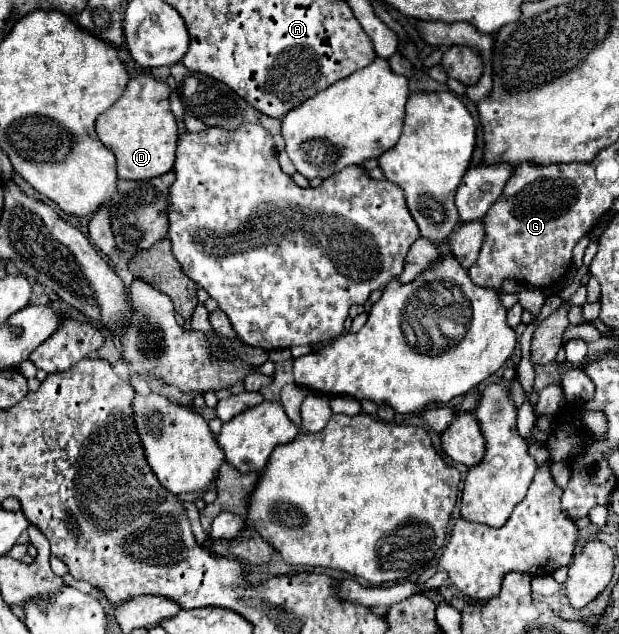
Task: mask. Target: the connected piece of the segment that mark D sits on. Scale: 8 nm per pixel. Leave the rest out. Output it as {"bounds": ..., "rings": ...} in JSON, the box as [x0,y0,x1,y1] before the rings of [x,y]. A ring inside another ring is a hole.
{"bounds":[97,76,179,180],"rings":[[[133,76],[125,94],[97,118],[99,140],[115,154],[121,180],[151,180],[173,170],[179,130],[169,108],[169,96],[167,82],[153,76]]]}

